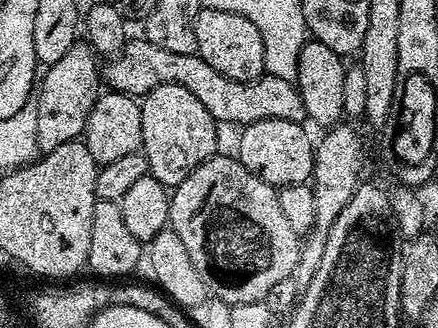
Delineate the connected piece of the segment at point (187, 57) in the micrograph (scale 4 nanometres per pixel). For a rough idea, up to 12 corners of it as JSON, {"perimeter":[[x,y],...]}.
{"perimeter":[[129,41],[103,63],[108,90],[178,84],[217,123],[305,121],[295,82],[214,72],[197,53]]}

